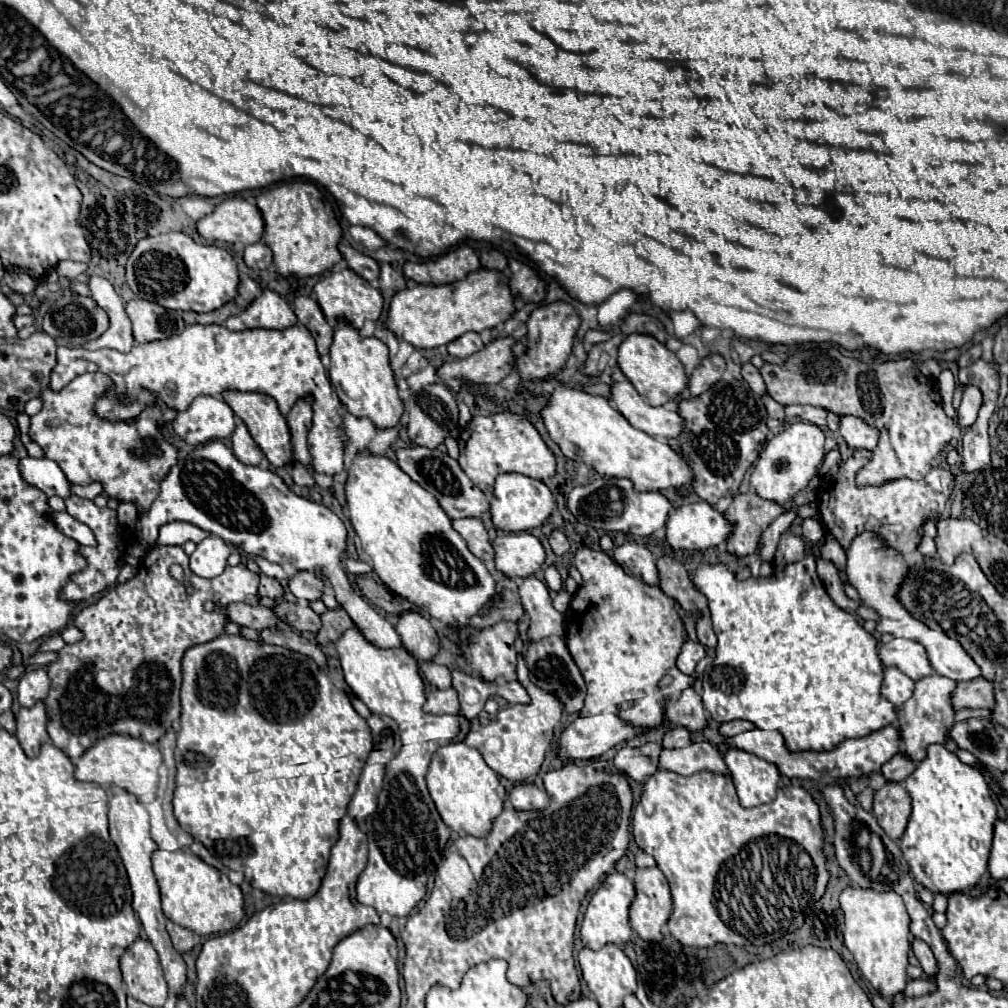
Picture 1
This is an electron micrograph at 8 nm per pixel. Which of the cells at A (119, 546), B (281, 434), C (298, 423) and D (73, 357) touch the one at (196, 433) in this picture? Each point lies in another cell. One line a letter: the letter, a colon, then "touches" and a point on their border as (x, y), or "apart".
A: apart
B: touches (231, 408)
C: apart
D: touches (195, 398)

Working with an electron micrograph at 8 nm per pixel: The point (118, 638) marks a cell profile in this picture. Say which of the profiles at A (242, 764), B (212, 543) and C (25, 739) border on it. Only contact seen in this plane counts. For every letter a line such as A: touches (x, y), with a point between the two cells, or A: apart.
A: touches (181, 673)
B: touches (202, 576)
C: touches (46, 721)

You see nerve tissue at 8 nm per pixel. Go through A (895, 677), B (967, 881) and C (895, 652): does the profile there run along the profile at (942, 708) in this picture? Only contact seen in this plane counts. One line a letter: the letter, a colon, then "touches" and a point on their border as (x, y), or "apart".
A: touches (911, 695)
B: touches (927, 749)
C: touches (924, 676)

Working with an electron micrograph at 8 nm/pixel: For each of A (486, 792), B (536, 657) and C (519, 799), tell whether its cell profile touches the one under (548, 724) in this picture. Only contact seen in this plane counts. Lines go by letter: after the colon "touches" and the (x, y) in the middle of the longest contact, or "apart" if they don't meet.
A: touches (482, 757)
B: touches (540, 686)
C: touches (522, 781)

